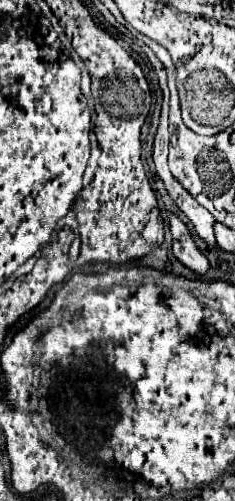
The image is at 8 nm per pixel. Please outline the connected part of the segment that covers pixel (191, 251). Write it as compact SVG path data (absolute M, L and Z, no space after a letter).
M170 214L168 222L170 222L170 232L172 232L172 252L174 252L174 256L184 266L192 268L196 274L206 274L206 270L210 268L208 258L196 248L186 224L176 214Z

